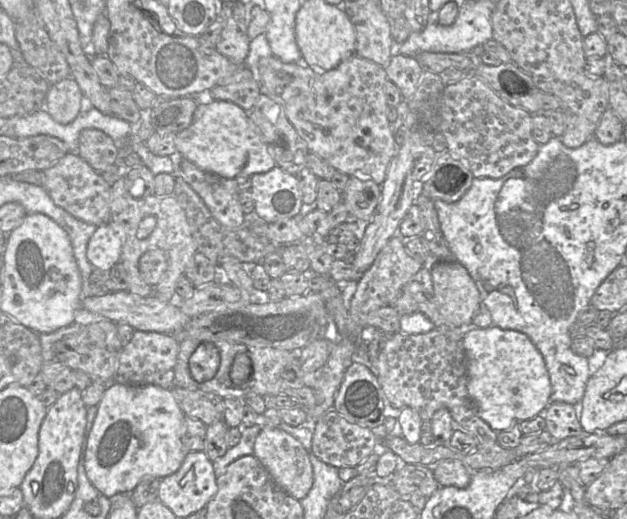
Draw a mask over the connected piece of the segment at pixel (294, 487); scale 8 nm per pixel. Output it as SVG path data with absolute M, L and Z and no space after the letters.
M264 425L256 437L253 454L268 471L275 483L297 500L303 499L313 485L313 468L302 443L277 426Z

